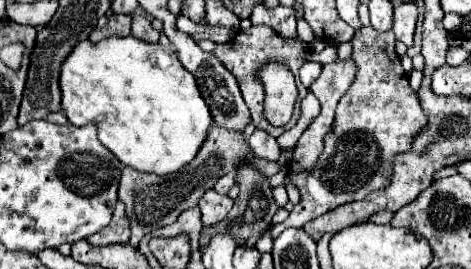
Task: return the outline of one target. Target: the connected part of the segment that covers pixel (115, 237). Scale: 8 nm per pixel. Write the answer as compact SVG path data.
M117 202L111 224L107 228L103 228L101 232L89 236L87 242L93 246L109 246L109 244L117 244L117 242L123 244L123 242L127 242L127 236L129 236L129 224L127 224L125 208L121 202Z

